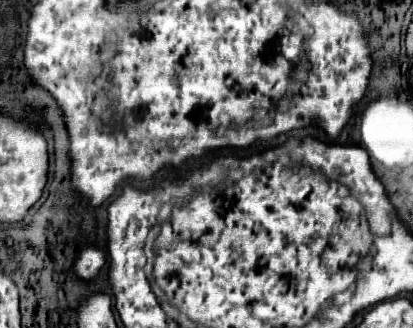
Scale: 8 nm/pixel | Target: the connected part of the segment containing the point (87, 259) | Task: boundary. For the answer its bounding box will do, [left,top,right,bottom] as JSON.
[74,244,106,280]

